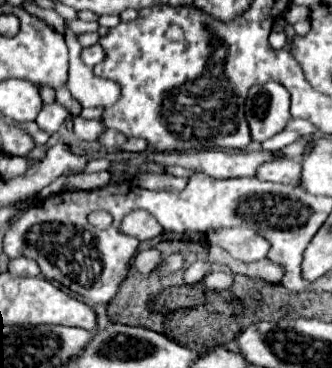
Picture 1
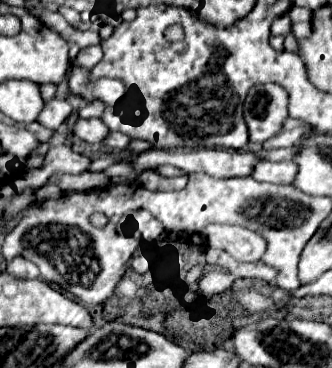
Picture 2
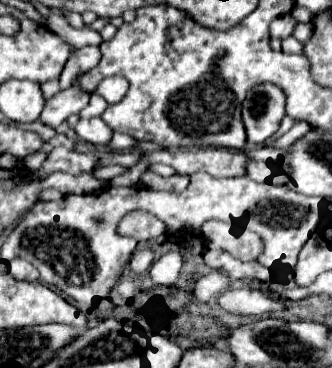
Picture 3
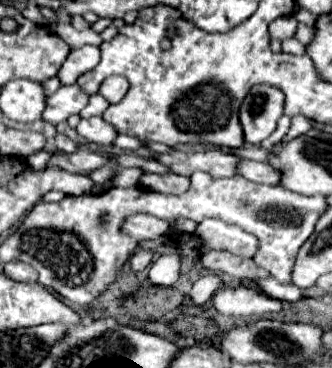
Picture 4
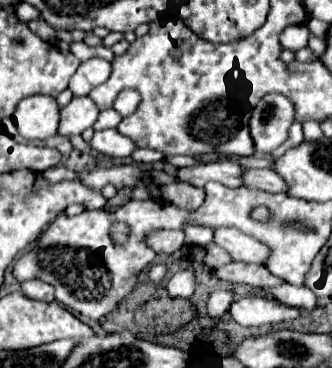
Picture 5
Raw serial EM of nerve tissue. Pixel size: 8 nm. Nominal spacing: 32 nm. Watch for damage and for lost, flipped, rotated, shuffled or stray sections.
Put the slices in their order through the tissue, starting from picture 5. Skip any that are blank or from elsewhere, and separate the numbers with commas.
5, 4, 3, 2, 1

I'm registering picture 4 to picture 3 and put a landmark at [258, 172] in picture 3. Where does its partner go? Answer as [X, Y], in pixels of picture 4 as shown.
[258, 172]

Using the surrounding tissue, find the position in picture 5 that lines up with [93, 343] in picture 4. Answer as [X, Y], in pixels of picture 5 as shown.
[113, 357]

